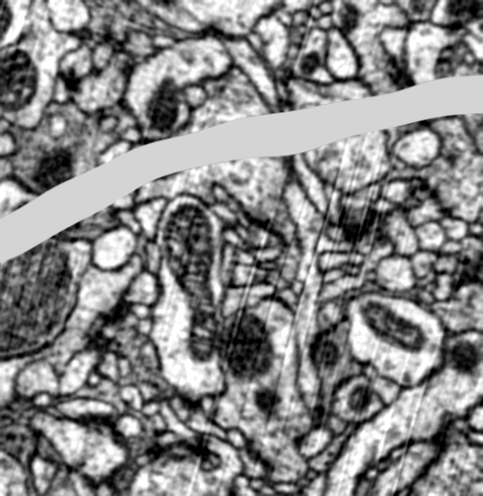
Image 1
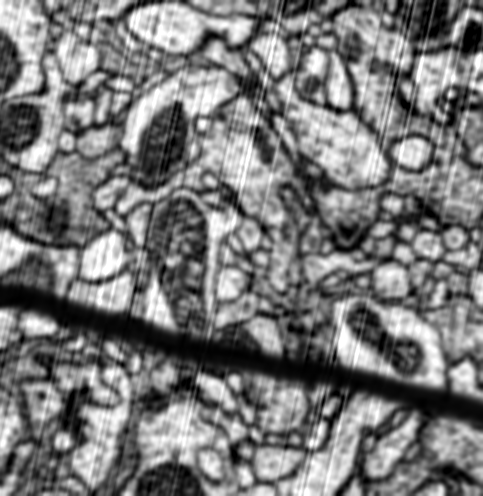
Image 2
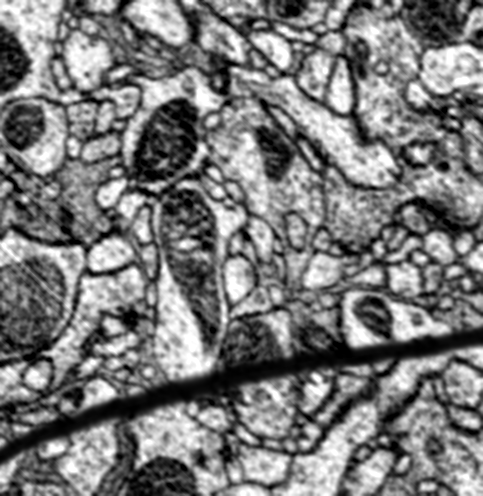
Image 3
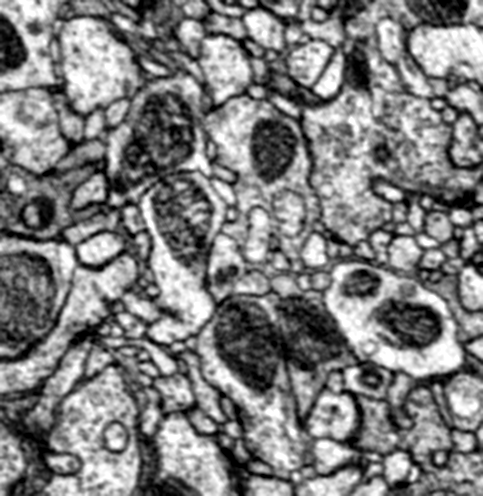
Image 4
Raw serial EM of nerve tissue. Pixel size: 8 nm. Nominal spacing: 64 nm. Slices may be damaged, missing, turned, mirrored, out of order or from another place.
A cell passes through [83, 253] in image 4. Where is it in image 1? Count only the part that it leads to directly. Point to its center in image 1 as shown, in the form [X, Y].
[114, 248]

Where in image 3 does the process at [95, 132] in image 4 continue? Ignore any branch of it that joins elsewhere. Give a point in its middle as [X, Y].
[105, 116]

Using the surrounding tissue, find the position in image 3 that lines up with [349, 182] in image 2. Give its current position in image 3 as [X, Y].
[357, 185]

